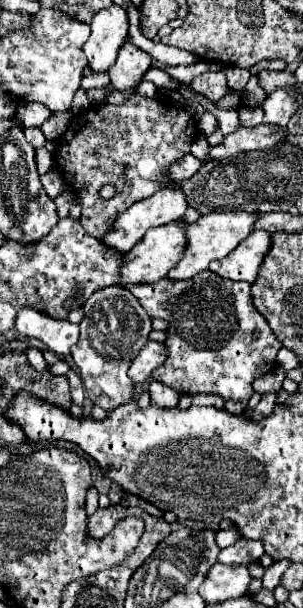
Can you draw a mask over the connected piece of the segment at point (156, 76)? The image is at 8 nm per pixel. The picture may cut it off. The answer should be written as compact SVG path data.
M151 66L151 68L143 74L143 78L145 78L145 80L151 80L155 86L165 86L165 88L177 90L177 86L175 86L175 84L171 84L169 76L167 76L161 68L157 68L157 66Z

